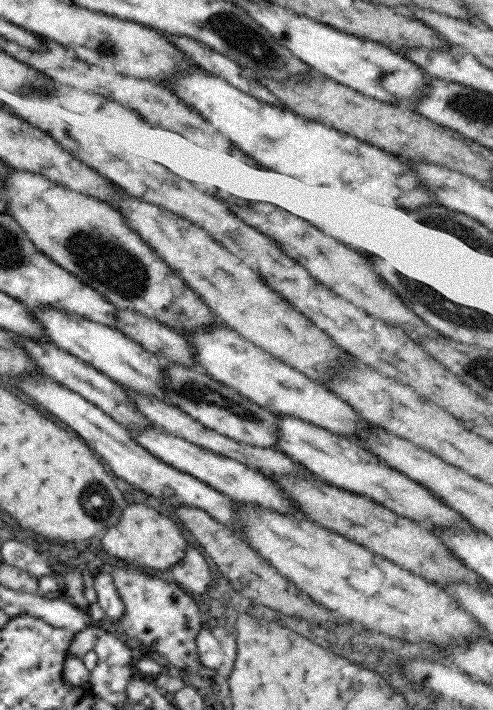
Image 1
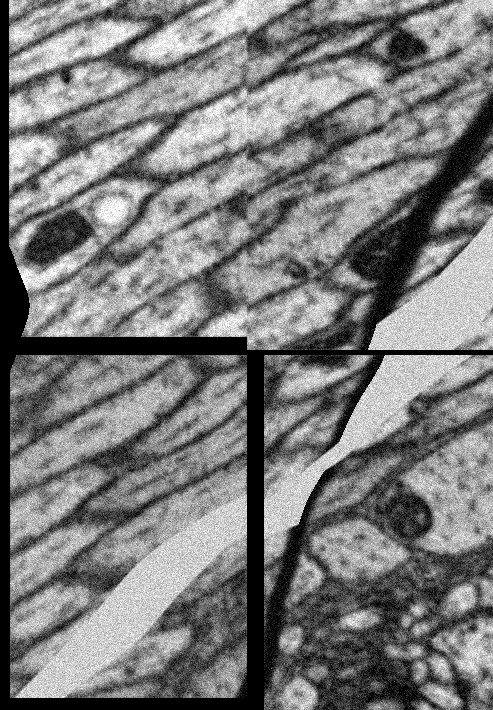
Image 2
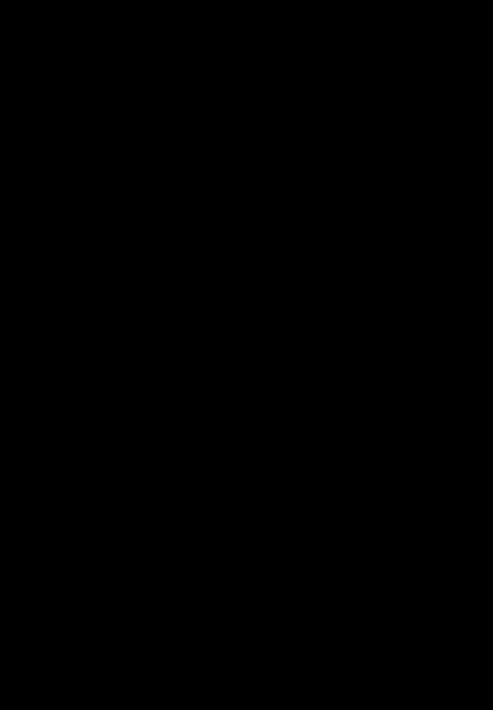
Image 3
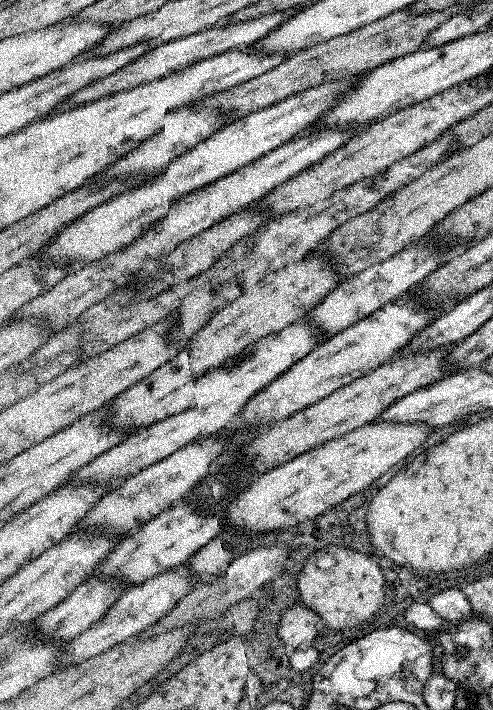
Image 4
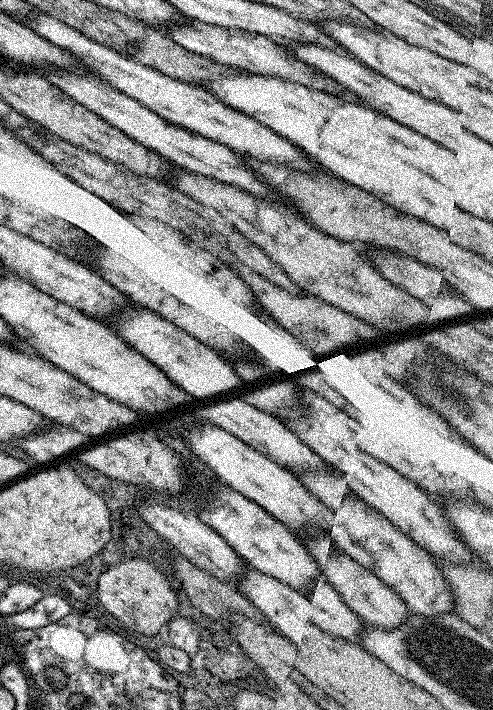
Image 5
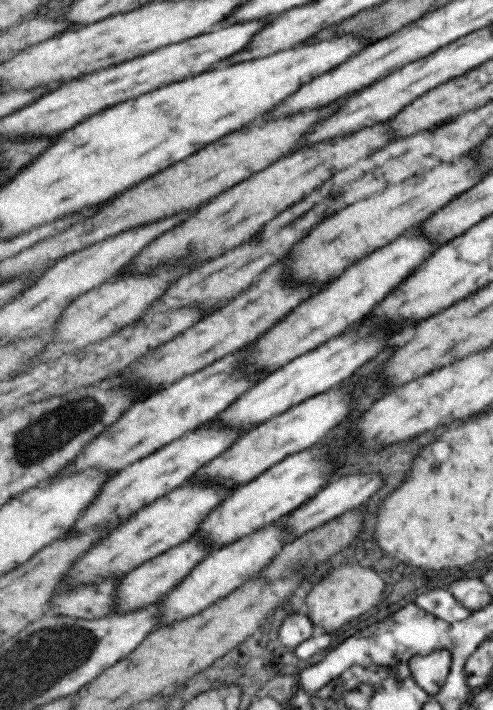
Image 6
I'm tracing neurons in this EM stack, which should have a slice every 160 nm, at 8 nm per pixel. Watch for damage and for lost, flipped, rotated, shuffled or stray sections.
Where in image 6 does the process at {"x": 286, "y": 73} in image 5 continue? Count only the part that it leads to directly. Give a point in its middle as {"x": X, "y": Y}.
{"x": 292, "y": 29}

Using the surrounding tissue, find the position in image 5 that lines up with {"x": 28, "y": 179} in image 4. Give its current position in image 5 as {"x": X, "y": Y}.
{"x": 479, "y": 179}

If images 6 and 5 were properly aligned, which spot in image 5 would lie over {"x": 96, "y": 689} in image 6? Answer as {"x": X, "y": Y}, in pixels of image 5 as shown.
{"x": 387, "y": 684}

